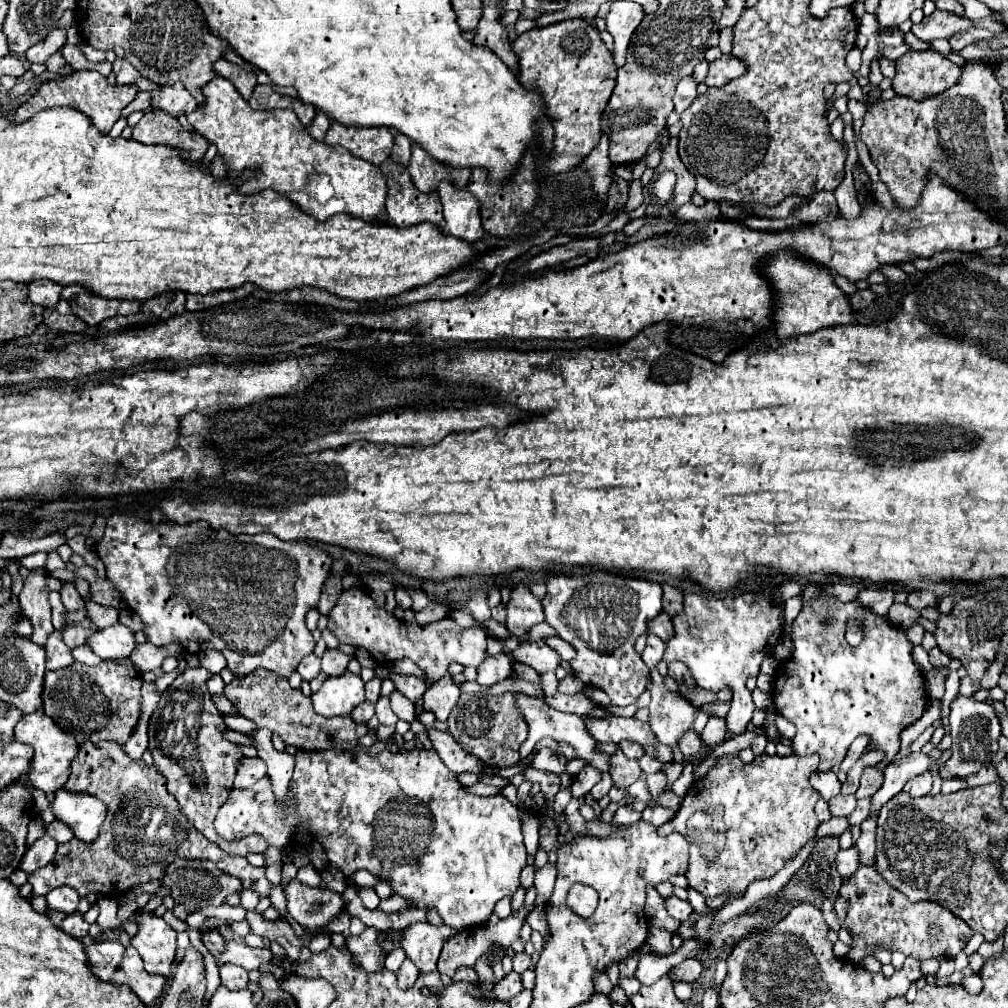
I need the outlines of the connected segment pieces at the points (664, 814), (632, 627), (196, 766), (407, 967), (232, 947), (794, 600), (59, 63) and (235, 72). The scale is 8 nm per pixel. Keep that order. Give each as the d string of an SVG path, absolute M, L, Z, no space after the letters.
M647 807L645 813L643 813L643 819L647 823L653 823L653 825L663 825L667 823L671 817L675 815L673 809L667 809L667 807Z
M551 571L547 579L547 595L541 601L545 621L577 651L569 661L575 677L605 691L611 705L633 705L647 687L649 669L635 651L635 641L641 633L647 633L647 621L661 613L661 595L659 583L623 577L613 571Z
M203 667L185 669L163 693L153 717L149 721L149 751L153 753L155 767L167 779L169 793L177 799L181 811L211 843L229 855L245 857L249 853L263 853L267 849L265 839L249 835L239 841L225 841L213 829L213 819L219 807L227 801L239 761L243 759L241 749L235 743L223 739L227 731L221 713L211 701L205 681L211 673Z
M405 959L401 963L401 967L397 969L397 985L399 985L399 989L413 987L417 977L419 977L419 969L411 963L411 959Z
M227 941L225 951L215 961L217 961L217 967L231 963L231 965L243 967L245 971L253 971L253 969L259 969L261 963L271 961L271 951L253 949L253 947L247 947L245 943L237 943L237 941Z
M789 597L787 601L785 601L785 621L791 625L793 621L795 621L795 617L799 615L799 611L801 611L801 597Z
M61 53L51 55L51 59L47 59L45 67L47 67L47 71L49 71L49 73L59 73L59 75L63 75L63 77L67 77L67 75L71 75L71 73L73 73L71 65L63 59L63 55L61 55Z
M225 59L215 61L215 63L213 63L213 69L215 69L217 75L229 79L245 99L251 97L253 87L255 87L255 75L253 75L253 73L249 73L249 71L241 69L239 65L233 65L233 63L225 61Z

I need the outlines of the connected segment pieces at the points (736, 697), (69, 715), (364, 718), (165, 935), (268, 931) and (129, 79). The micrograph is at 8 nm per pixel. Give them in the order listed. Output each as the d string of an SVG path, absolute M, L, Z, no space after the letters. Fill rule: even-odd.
M775 583L763 591L747 591L739 597L735 595L683 595L681 615L673 615L673 637L667 641L663 655L665 661L681 661L689 667L695 683L701 689L719 692L723 687L731 687L733 699L727 713L727 727L731 733L739 735L747 729L755 705L751 701L751 691L747 689L747 679L760 672L760 665L771 645L777 643L783 635L781 617L783 603L775 597ZM689 603L691 611L689 611Z
M103 661L95 667L73 663L59 671L47 671L43 691L43 711L63 731L71 733L77 743L85 741L115 741L125 745L139 721L141 673L135 667L123 667L113 661Z
M363 701L359 707L355 707L355 711L351 711L351 719L355 723L367 723L373 715L375 715L375 707L369 701Z
M135 913L137 933L131 937L131 945L139 951L149 973L163 977L171 975L177 951L177 933L153 913Z
M247 911L247 917L245 919L251 925L251 933L261 935L261 937L267 937L267 939L279 943L287 951L287 957L291 959L291 965L295 965L299 961L301 949L305 945L301 943L301 939L297 937L297 933L293 931L293 927L285 919L267 921L257 911Z
M115 59L113 61L113 71L117 75L117 85L137 85L139 89L139 79L145 79L139 75L139 71L135 67L131 67L131 63L127 63L125 59Z

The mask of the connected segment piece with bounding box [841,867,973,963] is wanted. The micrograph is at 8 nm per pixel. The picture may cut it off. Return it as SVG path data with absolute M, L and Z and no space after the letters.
M859 867L857 873L873 873L857 879L849 889L849 881L841 887L841 895L849 899L849 913L845 917L845 927L849 929L853 945L847 957L853 963L859 963L871 955L877 947L887 951L901 951L903 955L911 955L919 961L927 959L955 959L955 955L965 947L971 939L973 931L963 923L963 919L955 917L951 911L943 909L933 901L917 901L911 903L903 893L889 887L881 875L873 867Z

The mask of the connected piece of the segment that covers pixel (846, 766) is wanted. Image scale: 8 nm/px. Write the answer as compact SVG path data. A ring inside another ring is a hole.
M861 735L857 737L849 748L849 753L847 753L847 757L843 759L843 763L841 763L841 769L843 771L849 771L851 769L851 765L856 763L860 756L865 751L870 737L868 735Z

